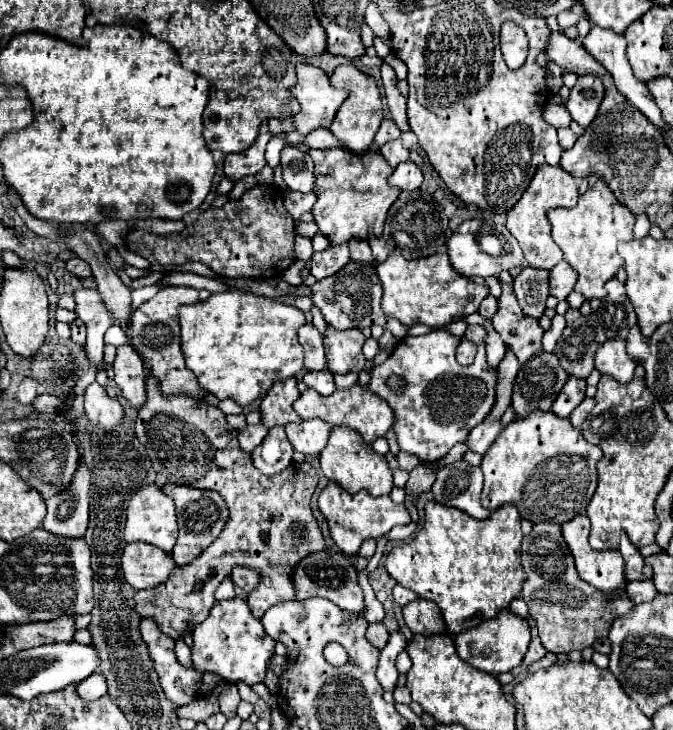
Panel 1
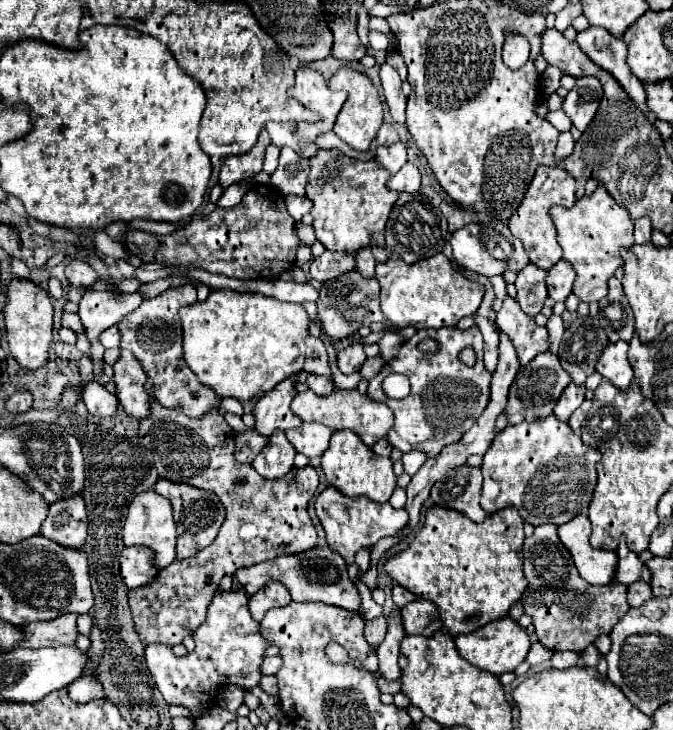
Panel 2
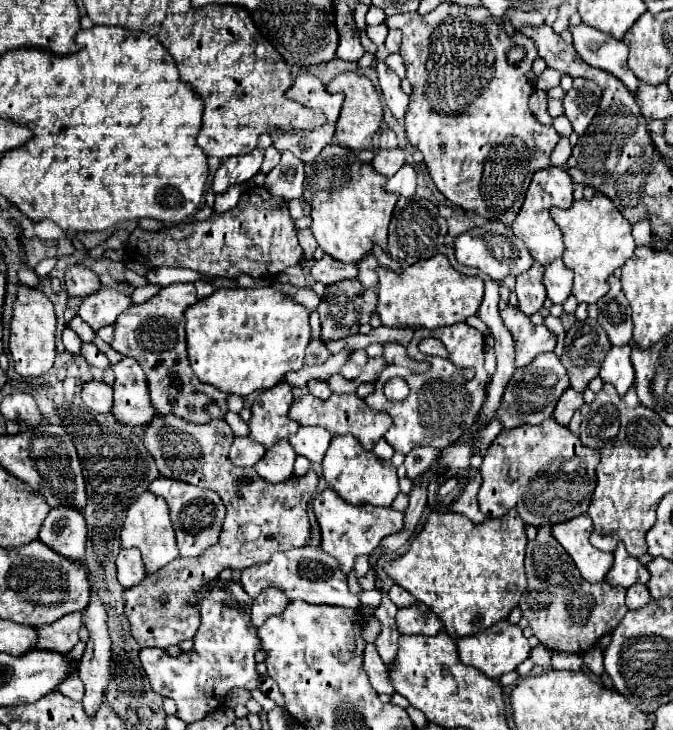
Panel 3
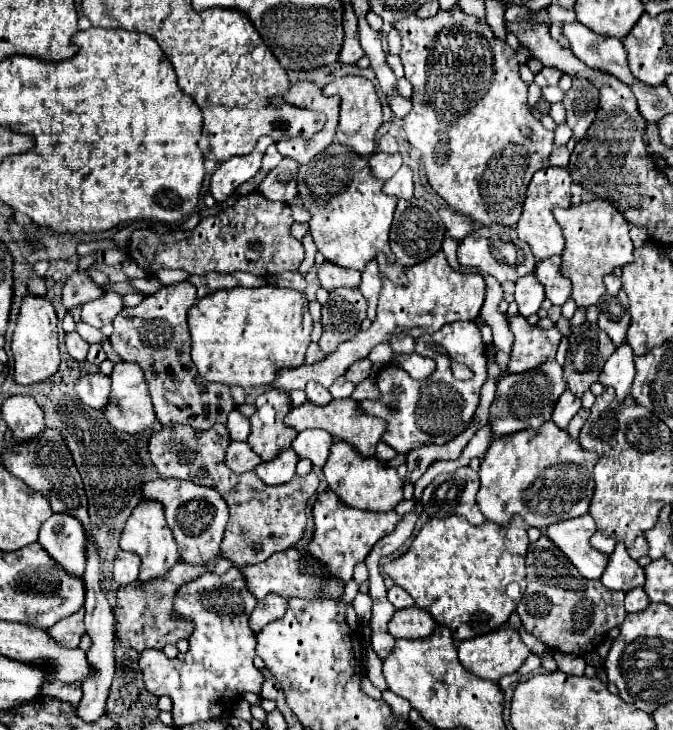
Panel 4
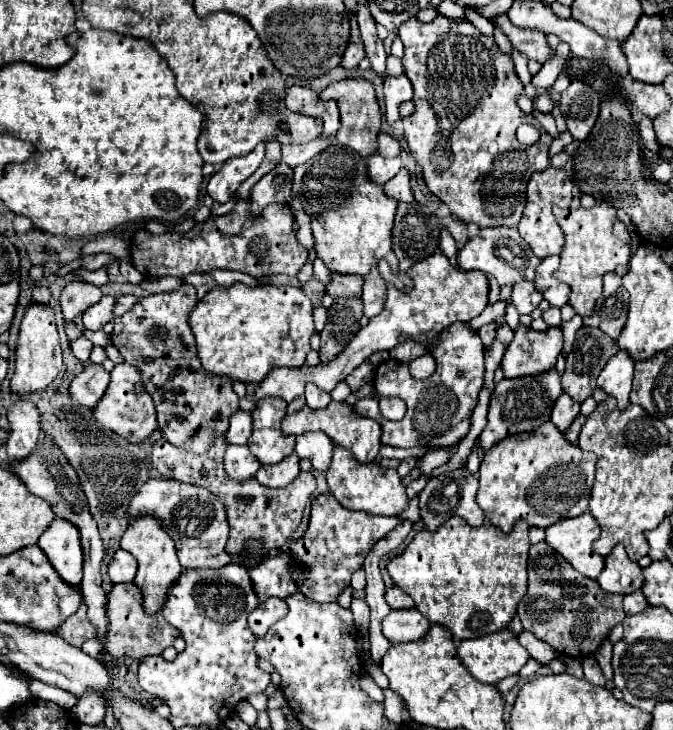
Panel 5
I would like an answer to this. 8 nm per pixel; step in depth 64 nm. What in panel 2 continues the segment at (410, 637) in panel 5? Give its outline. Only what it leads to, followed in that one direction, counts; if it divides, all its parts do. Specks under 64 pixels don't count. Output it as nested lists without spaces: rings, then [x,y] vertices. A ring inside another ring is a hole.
[[[414,600],[400,610],[402,626],[406,634],[422,634],[432,636],[434,632],[442,630],[442,620],[438,616],[436,604],[428,600]]]

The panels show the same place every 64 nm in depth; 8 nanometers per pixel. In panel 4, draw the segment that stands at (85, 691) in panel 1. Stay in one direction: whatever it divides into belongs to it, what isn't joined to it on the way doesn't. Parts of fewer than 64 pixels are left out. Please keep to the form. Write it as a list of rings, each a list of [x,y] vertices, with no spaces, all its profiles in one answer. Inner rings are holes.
[[[48,682],[48,684],[44,684],[44,694],[46,696],[58,696],[60,700],[70,702],[70,704],[78,704],[80,696],[82,696],[82,684],[80,682],[72,682],[72,684]]]

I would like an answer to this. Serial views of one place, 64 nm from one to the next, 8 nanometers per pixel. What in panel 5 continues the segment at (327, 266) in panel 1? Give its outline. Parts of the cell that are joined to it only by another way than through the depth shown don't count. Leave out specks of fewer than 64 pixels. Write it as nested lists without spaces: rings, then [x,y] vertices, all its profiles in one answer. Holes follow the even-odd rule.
[[[332,272],[330,280],[326,284],[326,294],[330,294],[332,298],[340,298],[340,296],[360,296],[362,294],[362,278],[356,274],[340,274],[340,272]]]

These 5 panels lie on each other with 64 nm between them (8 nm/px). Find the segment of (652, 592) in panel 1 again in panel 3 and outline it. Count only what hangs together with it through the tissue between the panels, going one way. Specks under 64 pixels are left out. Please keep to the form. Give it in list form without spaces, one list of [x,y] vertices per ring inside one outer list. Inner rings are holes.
[[[634,584],[634,586],[630,586],[628,592],[626,592],[626,606],[628,606],[630,610],[636,610],[636,608],[648,604],[650,600],[652,600],[652,596],[650,596],[646,584]]]

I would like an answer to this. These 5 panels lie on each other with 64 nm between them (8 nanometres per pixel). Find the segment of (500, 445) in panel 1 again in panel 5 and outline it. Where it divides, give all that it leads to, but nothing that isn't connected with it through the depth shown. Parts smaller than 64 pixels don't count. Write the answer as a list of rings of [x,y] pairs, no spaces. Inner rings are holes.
[[[552,422],[542,424],[536,432],[522,432],[520,436],[508,436],[506,440],[496,442],[482,458],[478,470],[478,496],[476,502],[482,508],[486,520],[504,532],[510,532],[516,520],[526,520],[530,526],[548,528],[564,518],[576,518],[588,510],[590,492],[594,486],[594,454],[584,454],[580,446],[566,440],[564,432],[560,432]]]

